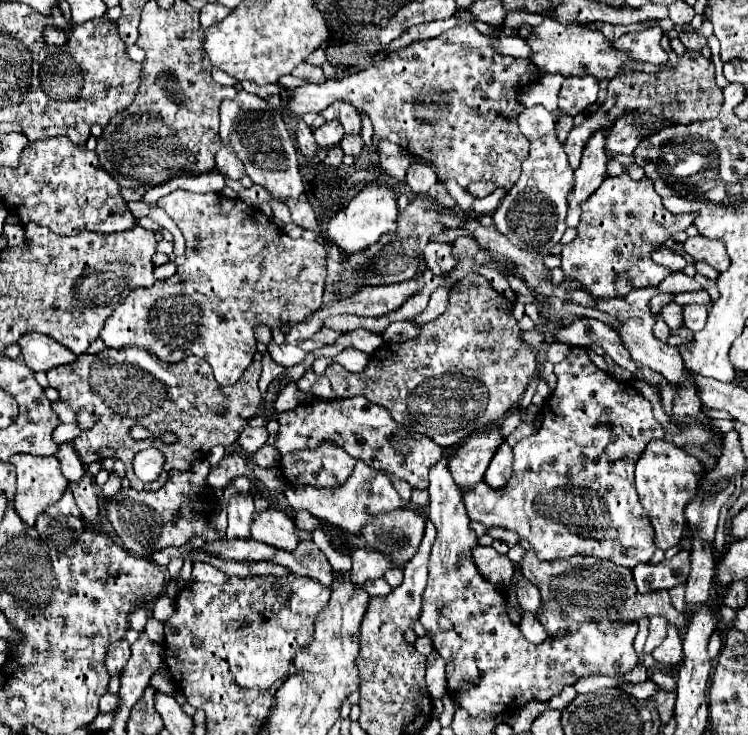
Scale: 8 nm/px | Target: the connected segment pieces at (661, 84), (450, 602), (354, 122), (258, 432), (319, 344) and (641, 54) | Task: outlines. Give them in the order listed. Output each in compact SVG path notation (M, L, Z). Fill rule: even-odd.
M687 50L687 54L679 60L677 68L673 68L673 70L663 70L663 72L655 72L655 74L643 74L643 72L619 74L617 78L609 80L607 98L601 104L601 106L605 106L605 112L597 110L581 126L573 126L573 130L569 132L569 138L565 140L565 152L569 156L571 168L573 170L579 168L583 146L587 144L587 140L591 138L593 132L607 128L609 124L613 124L613 120L627 116L631 110L637 114L637 122L645 122L649 118L649 108L655 106L657 102L665 102L665 104L679 102L681 108L665 110L665 118L673 120L675 124L689 124L689 122L697 122L697 120L715 118L723 104L721 88L715 84L715 64L707 58L703 58L699 52Z
M449 450L443 452L443 458L433 464L429 472L429 520L437 528L437 540L431 548L431 562L429 562L429 582L423 592L423 612L421 624L427 636L433 640L433 648L441 654L446 664L447 688L449 696L455 700L457 706L465 708L471 716L481 712L487 714L507 714L509 710L521 708L531 700L547 702L551 696L559 694L565 686L575 684L577 678L589 674L623 674L629 672L637 664L637 652L633 648L633 640L637 634L637 624L615 626L611 630L601 632L595 624L577 624L571 618L567 620L567 634L561 638L547 638L543 644L531 644L501 608L505 604L505 594L497 590L493 584L485 582L479 574L477 566L473 564L471 550L477 546L477 536L469 528L469 516L465 516L465 504L461 504L461 488L455 484L453 476L449 474Z
M345 100L333 102L329 108L325 108L325 112L321 112L321 116L325 120L337 118L343 124L347 134L359 134L361 132L361 116L359 116L357 108L353 108L353 104L345 102Z
M247 426L247 428L243 428L241 432L239 432L239 446L247 452L247 454L253 454L253 452L257 452L265 442L267 442L267 430L265 428L251 428L251 426Z
M323 326L311 340L305 340L305 342L303 342L303 348L305 348L307 352L317 350L317 348L325 348L325 346L335 344L335 340L337 340L339 336L343 336L343 332L335 332L335 330L331 330L331 328L325 328L325 326Z
M659 26L641 30L641 32L629 32L619 38L619 46L627 46L627 54L633 60L649 62L649 64L665 64L669 60L667 52L659 46L659 40L663 36L663 30Z

